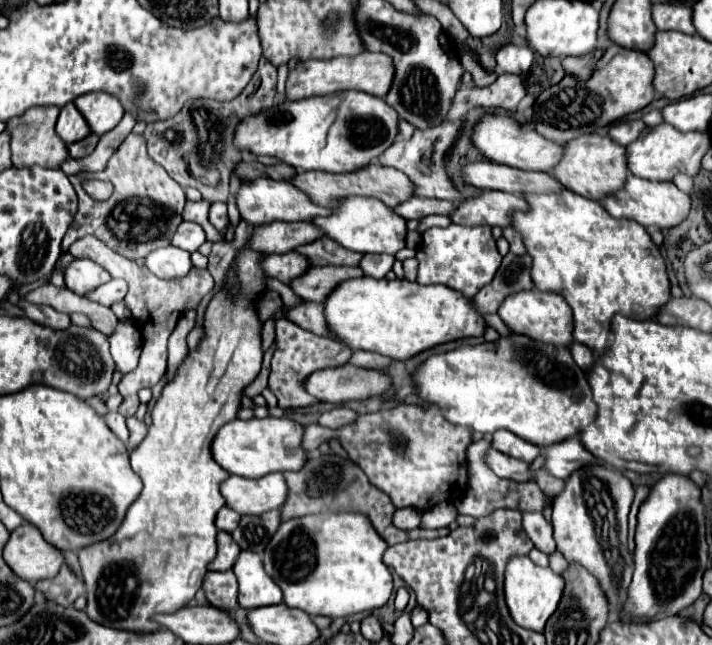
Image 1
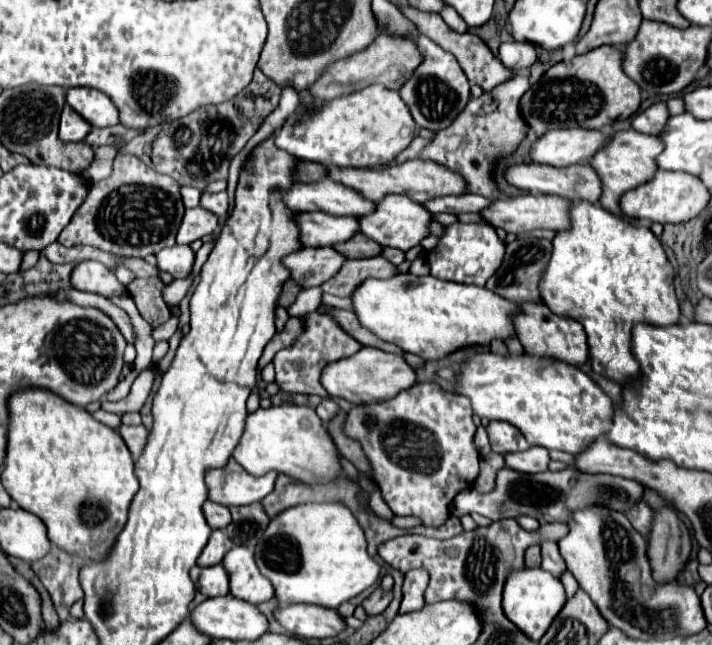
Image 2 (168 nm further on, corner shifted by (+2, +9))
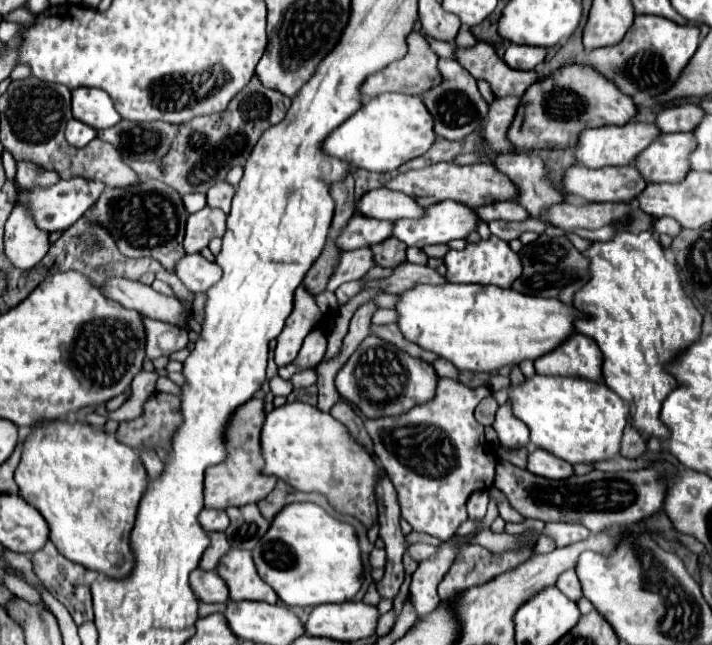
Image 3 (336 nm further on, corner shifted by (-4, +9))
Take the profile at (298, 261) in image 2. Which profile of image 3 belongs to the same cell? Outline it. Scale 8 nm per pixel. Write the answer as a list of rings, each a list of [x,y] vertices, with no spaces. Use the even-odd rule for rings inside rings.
[[[369,248],[339,252],[337,266],[327,280],[327,290],[335,292],[343,282],[359,280],[361,276],[365,276],[369,272],[371,266],[373,266],[373,254]]]

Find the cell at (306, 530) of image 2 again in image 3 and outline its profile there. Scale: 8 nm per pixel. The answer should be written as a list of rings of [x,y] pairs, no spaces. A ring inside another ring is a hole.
[[[297,502],[285,506],[271,522],[271,528],[267,530],[265,538],[261,538],[257,548],[253,548],[253,560],[259,576],[277,592],[281,602],[287,606],[319,606],[329,602],[349,602],[355,598],[363,584],[363,560],[355,528],[343,520],[333,518],[313,502]]]

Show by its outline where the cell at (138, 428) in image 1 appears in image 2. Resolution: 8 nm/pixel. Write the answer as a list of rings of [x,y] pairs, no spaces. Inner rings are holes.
[[[143,424],[141,426],[119,426],[119,434],[125,440],[125,444],[127,444],[129,452],[133,454],[133,458],[137,460],[141,456],[143,448],[145,448],[147,436],[149,436],[145,426]]]

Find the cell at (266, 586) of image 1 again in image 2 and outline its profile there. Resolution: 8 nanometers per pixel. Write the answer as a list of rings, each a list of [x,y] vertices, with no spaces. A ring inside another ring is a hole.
[[[235,546],[227,552],[221,564],[229,572],[231,594],[235,598],[247,600],[251,604],[261,604],[273,598],[271,582],[259,572],[251,550]]]

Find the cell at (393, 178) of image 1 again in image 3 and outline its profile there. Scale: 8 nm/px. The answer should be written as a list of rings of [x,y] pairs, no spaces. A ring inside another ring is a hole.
[[[439,162],[431,164],[421,170],[409,170],[403,174],[397,174],[389,182],[385,182],[385,188],[403,192],[411,196],[417,204],[429,206],[441,200],[455,200],[459,204],[465,204],[469,208],[477,208],[483,204],[493,204],[497,200],[511,200],[515,196],[515,186],[507,180],[505,174],[497,172],[491,166],[485,164],[471,164],[471,166],[459,166],[455,162]]]

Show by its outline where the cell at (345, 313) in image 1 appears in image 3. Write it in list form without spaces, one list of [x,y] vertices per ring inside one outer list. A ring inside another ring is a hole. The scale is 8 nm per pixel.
[[[415,284],[399,294],[393,308],[401,334],[423,350],[453,362],[457,370],[493,372],[501,366],[537,360],[557,348],[571,332],[577,310],[559,300],[525,296],[515,290],[481,284]]]

